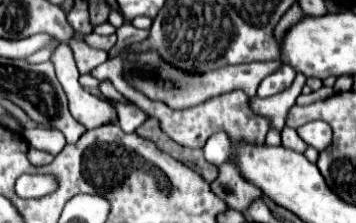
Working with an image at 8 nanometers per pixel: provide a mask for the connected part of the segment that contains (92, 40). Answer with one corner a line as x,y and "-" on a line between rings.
88,33
86,39
84,39
90,47
96,47
96,49
106,49
110,51
116,43
116,35
108,35
108,37
102,37
102,35
96,35
96,33

